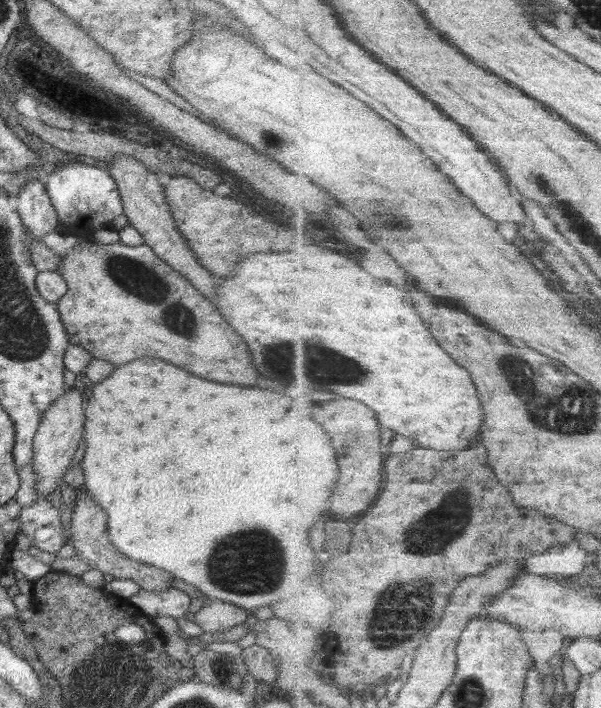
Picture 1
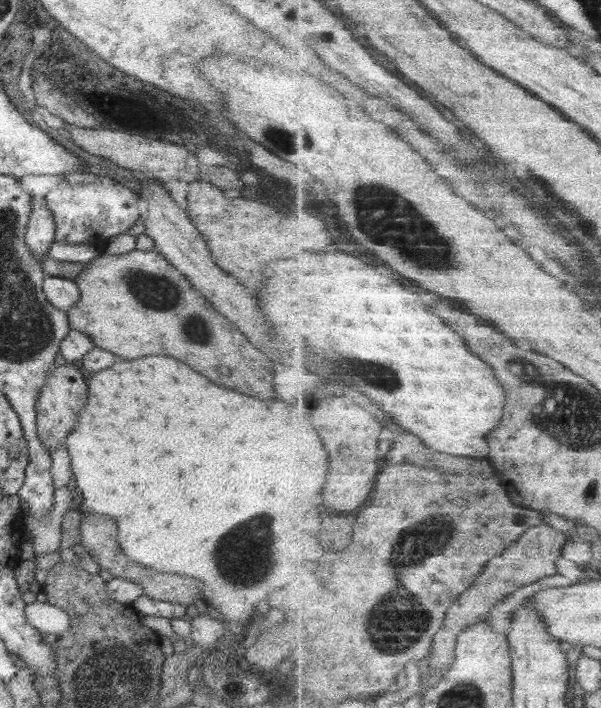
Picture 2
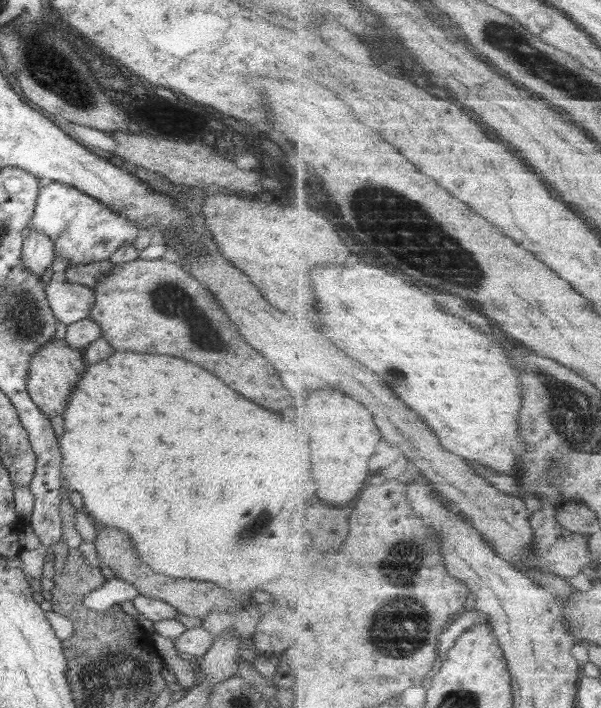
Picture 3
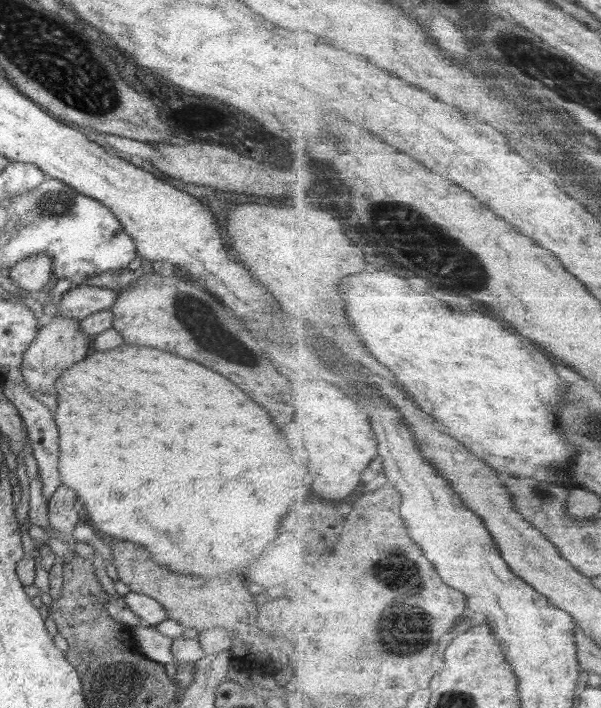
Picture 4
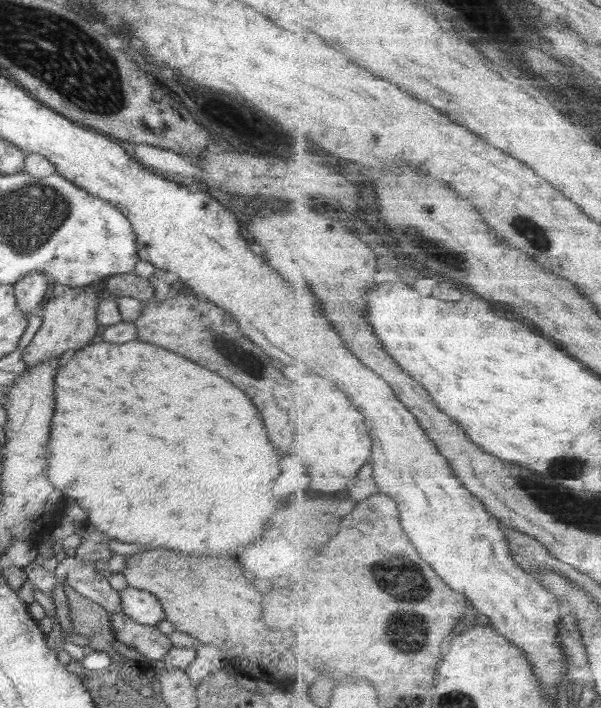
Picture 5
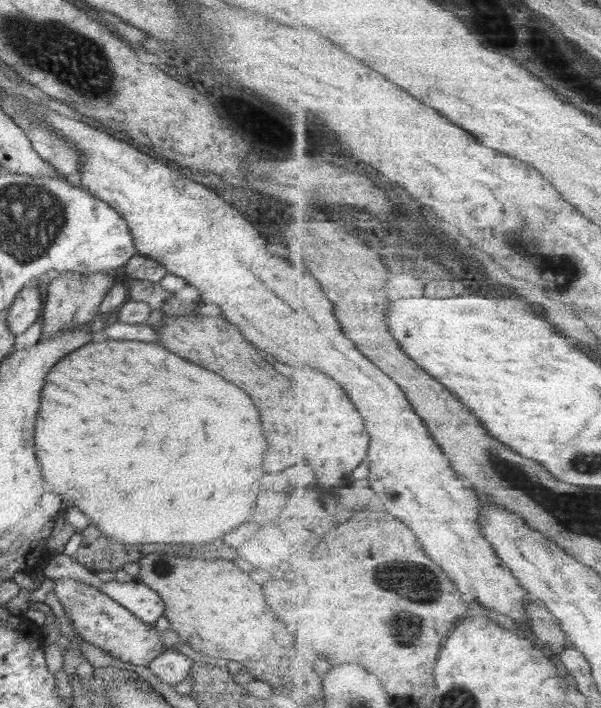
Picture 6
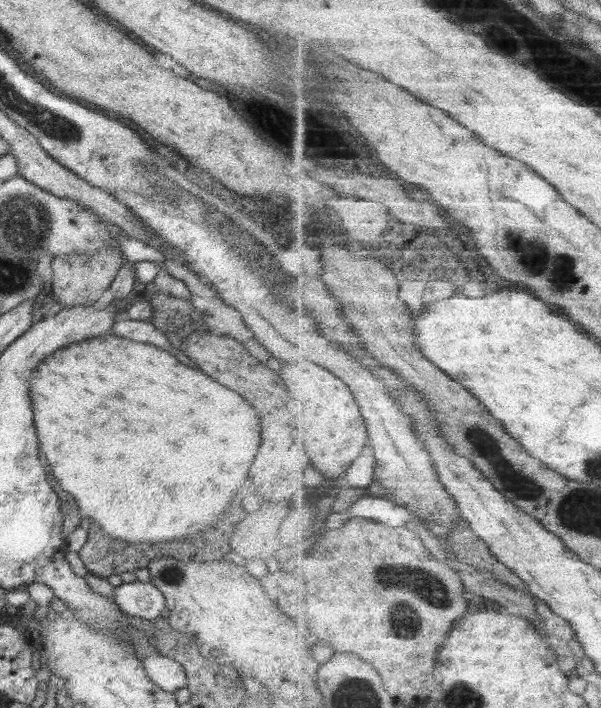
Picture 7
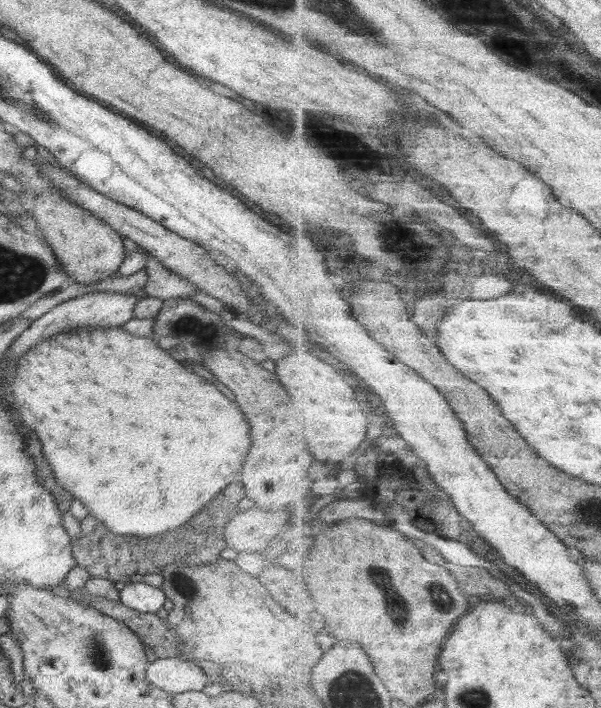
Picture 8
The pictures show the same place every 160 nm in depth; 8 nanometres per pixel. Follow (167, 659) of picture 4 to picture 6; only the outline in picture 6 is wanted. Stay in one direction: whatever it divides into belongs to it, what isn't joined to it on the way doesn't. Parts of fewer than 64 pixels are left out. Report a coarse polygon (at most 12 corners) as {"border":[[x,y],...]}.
{"border":[[70,578],[58,602],[79,638],[147,666],[165,650],[154,625]]}

